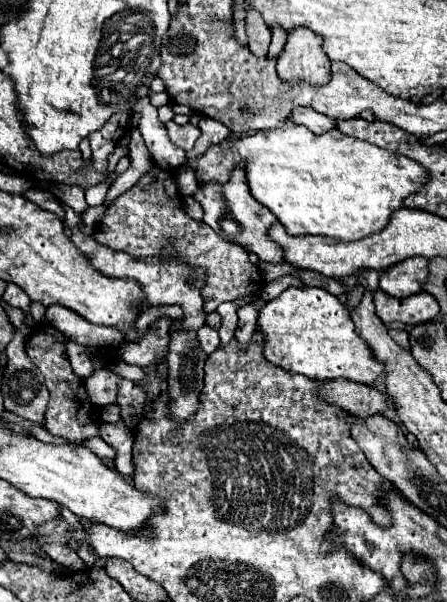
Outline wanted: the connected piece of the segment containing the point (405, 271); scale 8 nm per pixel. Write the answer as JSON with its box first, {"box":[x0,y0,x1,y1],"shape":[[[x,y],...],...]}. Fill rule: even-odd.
{"box":[379,256,429,298],"shape":[[[415,256],[387,268],[381,274],[381,282],[379,282],[381,290],[395,298],[407,298],[421,292],[429,274],[427,264],[429,264],[427,258]]]}

